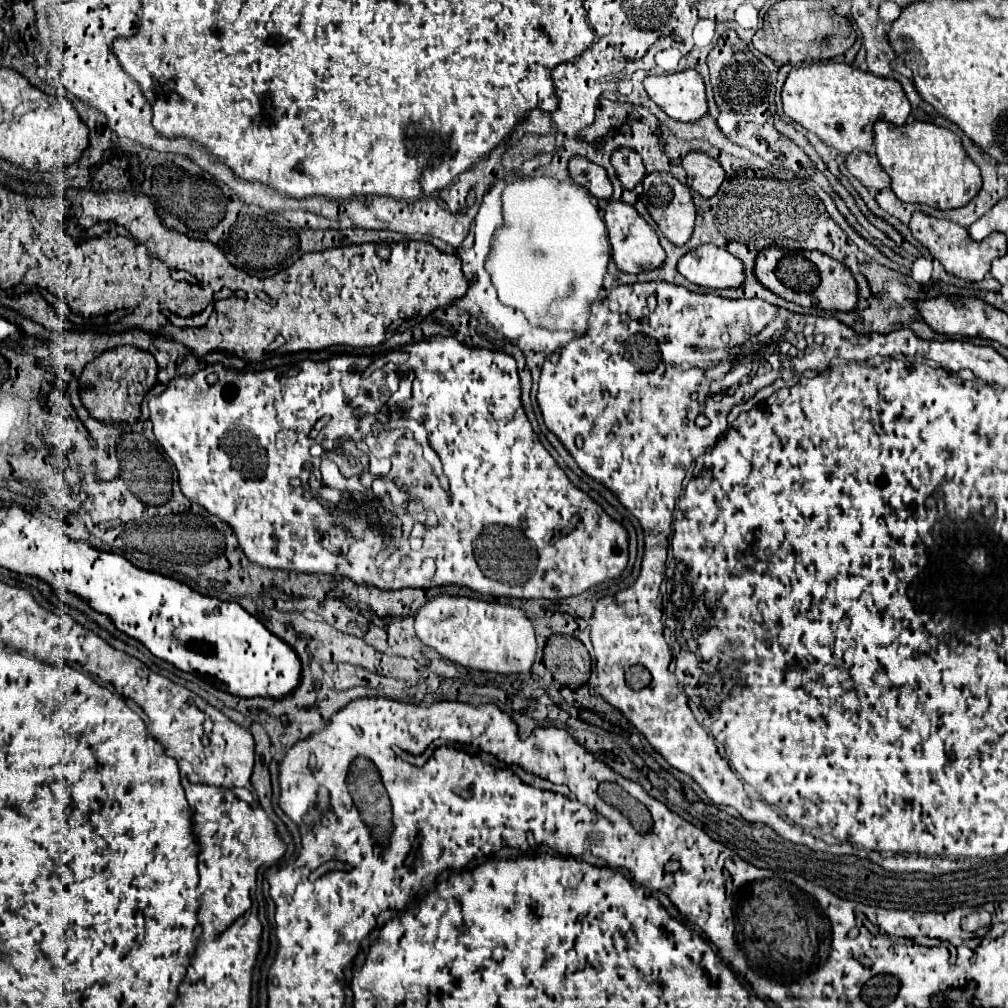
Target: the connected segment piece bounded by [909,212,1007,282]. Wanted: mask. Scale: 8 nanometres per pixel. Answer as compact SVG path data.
M915 212L911 222L909 222L911 234L915 240L919 240L935 260L939 260L945 268L947 274L969 280L969 282L979 282L989 274L991 262L1003 254L1007 254L1007 242L1005 236L1001 232L991 232L987 238L983 238L981 242L975 242L969 238L967 228L959 226L959 224L951 224L947 220L937 220L931 218L923 212Z

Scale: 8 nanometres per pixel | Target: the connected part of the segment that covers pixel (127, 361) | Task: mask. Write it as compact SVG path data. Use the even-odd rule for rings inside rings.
M119 346L107 350L89 362L79 378L81 402L91 416L103 422L135 422L139 418L139 406L147 390L157 382L157 362L155 358L133 346Z

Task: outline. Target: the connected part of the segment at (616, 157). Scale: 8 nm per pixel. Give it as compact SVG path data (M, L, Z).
M619 148L611 156L611 164L617 170L617 176L619 176L621 184L627 190L633 190L641 182L641 178L645 176L645 168L643 168L641 156L631 148Z

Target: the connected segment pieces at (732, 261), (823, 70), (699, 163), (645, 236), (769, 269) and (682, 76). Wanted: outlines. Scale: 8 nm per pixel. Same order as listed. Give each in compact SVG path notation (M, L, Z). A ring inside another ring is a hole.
M703 244L679 260L679 272L703 288L741 288L745 268L739 258L713 244Z
M811 64L793 68L785 80L781 100L787 118L817 134L839 154L849 154L853 150L869 152L873 124L877 120L903 126L911 112L909 100L897 80L877 78L871 72L863 72L849 64Z
M689 152L683 158L683 168L687 172L687 186L703 198L715 196L725 180L725 170L721 164L705 152Z
M609 202L605 212L605 224L609 232L609 242L613 248L613 260L621 272L627 274L641 274L647 270L661 268L665 264L665 250L659 244L657 234L653 228L639 216L635 208L623 202Z
M765 248L755 260L755 274L759 282L777 296L799 304L803 308L823 308L851 312L859 302L857 282L851 272L821 252L789 252L783 248Z
M695 70L677 74L647 76L643 86L649 98L669 116L681 122L695 122L707 114L705 84Z

